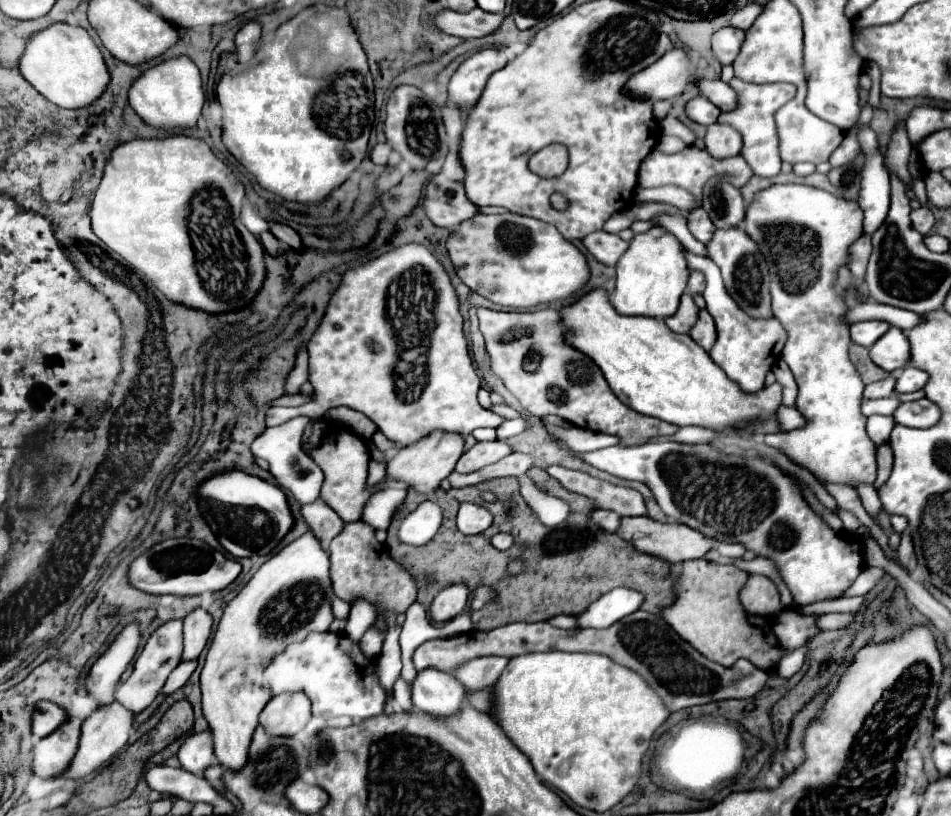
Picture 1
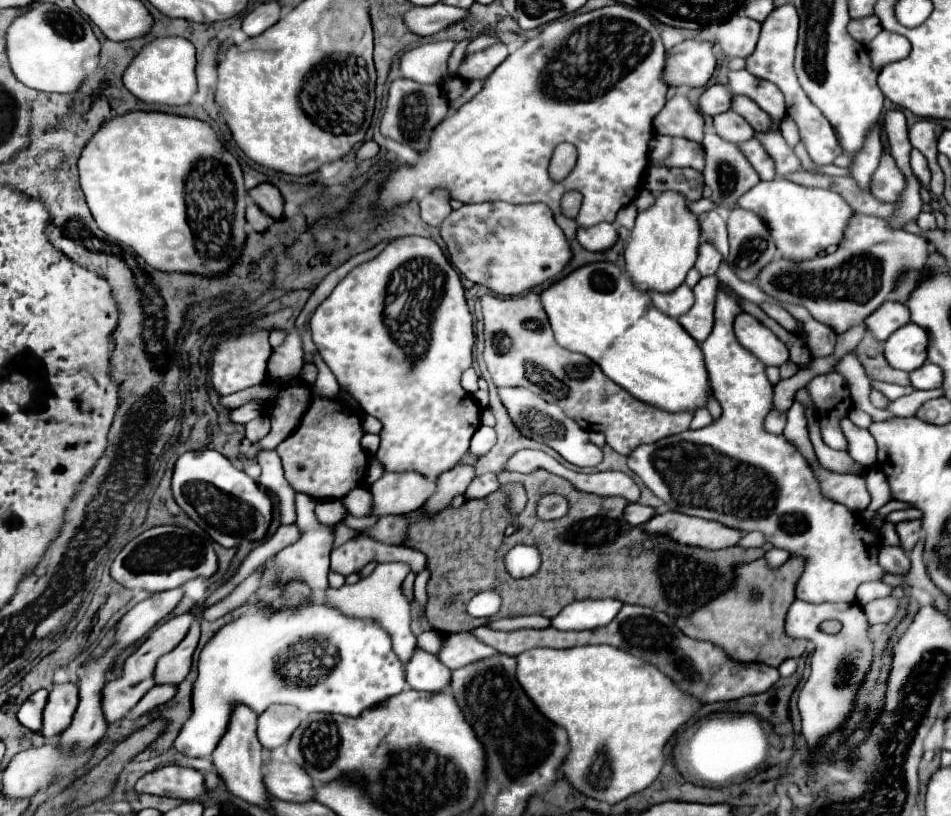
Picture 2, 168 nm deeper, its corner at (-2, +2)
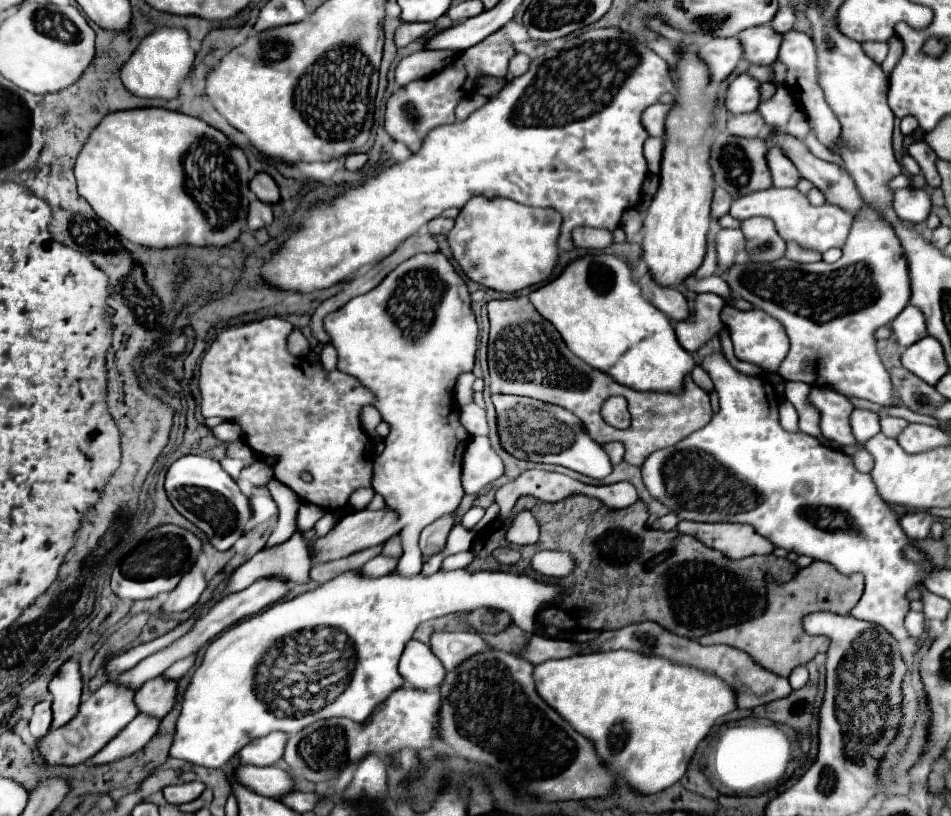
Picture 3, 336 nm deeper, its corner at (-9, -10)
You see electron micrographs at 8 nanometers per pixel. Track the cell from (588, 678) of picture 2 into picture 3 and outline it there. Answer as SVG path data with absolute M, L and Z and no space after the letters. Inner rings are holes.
M611 650L547 660L535 666L533 678L539 696L567 718L577 732L583 732L583 736L593 740L599 756L603 756L603 762L615 772L617 780L627 782L643 794L655 794L679 782L687 772L697 746L709 734L717 718L737 708L733 688L719 676L701 672L693 666L675 664L661 656L643 656L633 650Z

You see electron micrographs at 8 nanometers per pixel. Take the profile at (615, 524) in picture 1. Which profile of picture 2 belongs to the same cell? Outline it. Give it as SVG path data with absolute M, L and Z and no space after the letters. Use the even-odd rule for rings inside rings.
M628 504L624 508L624 520L630 526L640 526L640 524L648 522L652 518L652 514L656 514L656 510L650 506L642 506L642 504Z

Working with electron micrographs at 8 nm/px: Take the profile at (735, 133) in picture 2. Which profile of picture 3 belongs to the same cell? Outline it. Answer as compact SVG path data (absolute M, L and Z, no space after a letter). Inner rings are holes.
M755 110L755 112L731 116L727 122L727 130L733 136L759 136L767 130L767 126L763 122L763 116Z

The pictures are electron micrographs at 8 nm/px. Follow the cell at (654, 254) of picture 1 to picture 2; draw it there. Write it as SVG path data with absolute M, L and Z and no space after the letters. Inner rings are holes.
M662 192L656 204L644 212L638 212L636 226L624 248L626 272L632 284L646 292L670 294L684 284L686 274L694 268L700 246L700 228L694 214L686 208L686 198L678 192Z

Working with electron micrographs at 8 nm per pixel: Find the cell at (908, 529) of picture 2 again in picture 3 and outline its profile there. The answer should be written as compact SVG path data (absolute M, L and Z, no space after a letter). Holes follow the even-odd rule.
M913 510L907 512L901 518L901 526L907 532L907 536L913 536L913 540L921 540L927 538L931 532L931 524L933 524L933 516L925 510Z

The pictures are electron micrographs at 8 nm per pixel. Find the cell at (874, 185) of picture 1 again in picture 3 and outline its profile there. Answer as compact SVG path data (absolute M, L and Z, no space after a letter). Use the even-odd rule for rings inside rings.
M909 186L895 192L893 208L903 222L923 224L931 212L931 196L925 190Z

